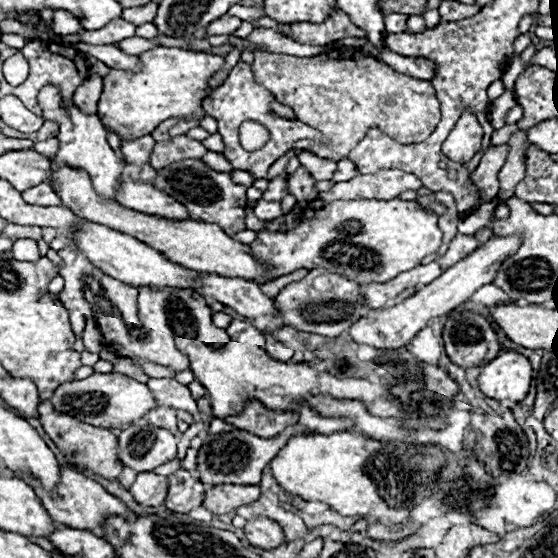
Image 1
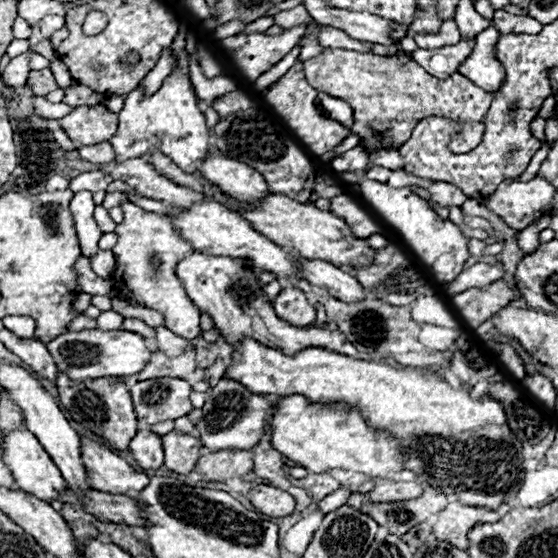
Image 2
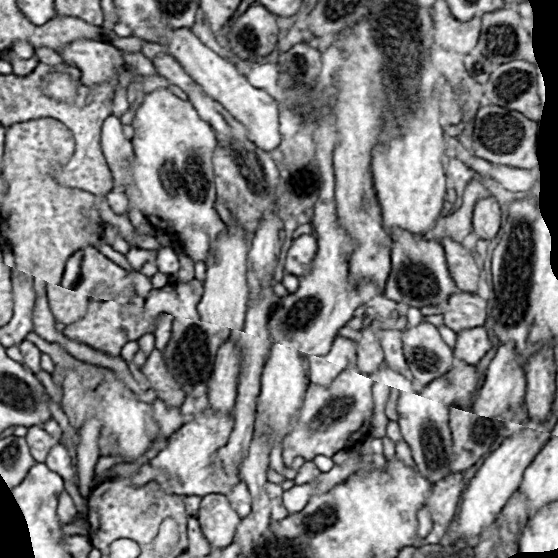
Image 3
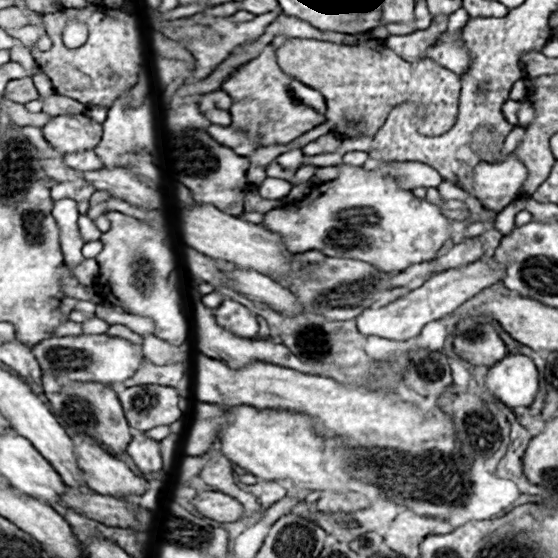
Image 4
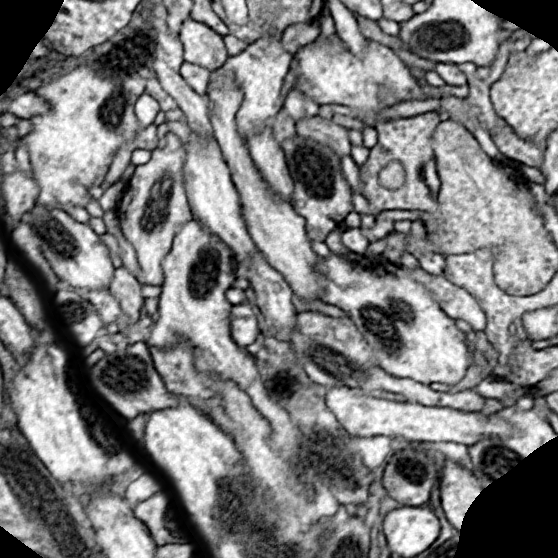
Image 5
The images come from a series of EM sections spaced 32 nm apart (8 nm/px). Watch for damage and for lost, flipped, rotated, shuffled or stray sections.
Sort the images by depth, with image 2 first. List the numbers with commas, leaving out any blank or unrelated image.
2, 4, 3, 5, 1

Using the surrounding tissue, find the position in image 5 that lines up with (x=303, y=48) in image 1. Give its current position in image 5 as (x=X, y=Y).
(x=491, y=145)

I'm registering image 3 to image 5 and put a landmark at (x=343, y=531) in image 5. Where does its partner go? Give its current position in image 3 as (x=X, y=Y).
(x=333, y=27)

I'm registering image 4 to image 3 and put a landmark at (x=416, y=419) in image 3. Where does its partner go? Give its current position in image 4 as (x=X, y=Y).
(x=103, y=351)

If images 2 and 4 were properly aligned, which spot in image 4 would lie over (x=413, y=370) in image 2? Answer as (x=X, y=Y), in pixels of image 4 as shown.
(x=360, y=382)

